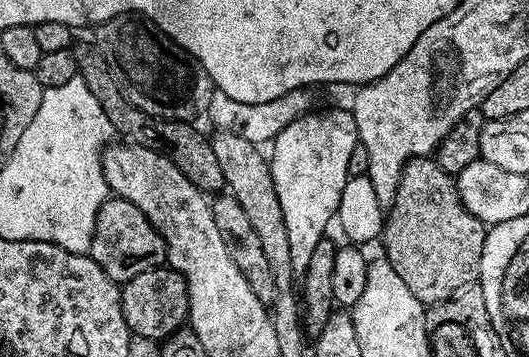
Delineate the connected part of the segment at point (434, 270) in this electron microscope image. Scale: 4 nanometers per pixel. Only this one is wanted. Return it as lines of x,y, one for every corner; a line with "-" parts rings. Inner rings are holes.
436,158
411,159
405,164
395,193
395,201
387,211
383,228
383,240
385,239
383,255
388,259
391,269
399,273
403,285
407,285
411,293
415,293
417,300
426,305
442,303
451,298
455,292
478,282
486,230
486,224
480,223
465,208
457,192
454,176
448,175
437,164

